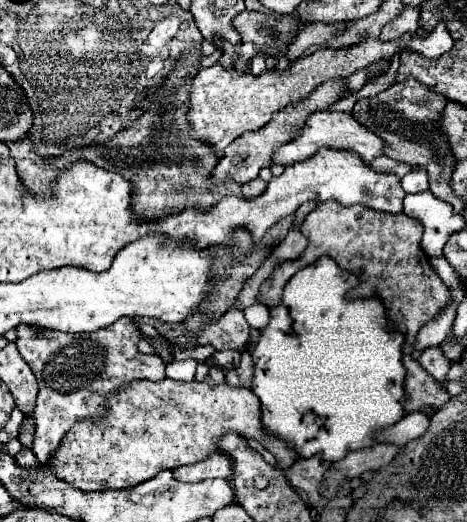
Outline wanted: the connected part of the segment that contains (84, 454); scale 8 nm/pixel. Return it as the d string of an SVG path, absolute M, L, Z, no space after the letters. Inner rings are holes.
M164 378L162 382L150 382L150 380L136 380L134 384L122 386L114 396L110 396L110 416L106 418L106 424L74 424L74 428L68 432L66 440L62 440L62 448L54 454L54 460L50 460L50 466L54 466L54 474L60 480L70 482L74 488L84 492L106 490L106 488L130 488L144 480L154 478L158 472L166 468L178 468L184 464L196 464L198 460L204 460L206 456L212 456L218 452L218 444L224 434L234 432L246 440L260 440L260 444L276 456L282 470L290 468L292 462L298 458L296 452L280 438L270 436L260 420L262 404L258 396L250 388L244 386L230 386L230 384L206 384L206 382L178 382Z

